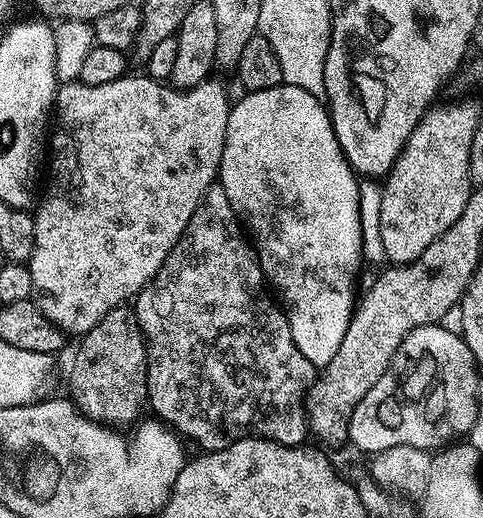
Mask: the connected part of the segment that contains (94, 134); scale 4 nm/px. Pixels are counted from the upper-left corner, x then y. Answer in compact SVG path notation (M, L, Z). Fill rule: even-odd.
M127 73L116 81L108 81L108 85L88 85L81 81L61 84L56 96L56 114L52 119L52 134L48 139L48 167L50 163L50 184L46 192L41 192L32 211L36 241L34 252L29 261L32 273L32 302L67 336L81 337L112 309L129 304L156 277L156 273L164 265L168 253L180 241L188 221L192 221L192 213L196 213L198 203L204 193L216 182L218 166L224 153L224 141L228 133L228 117L232 106L232 98L226 87L217 77L204 80L200 85L179 89L173 85L163 85L148 74L133 75Z

